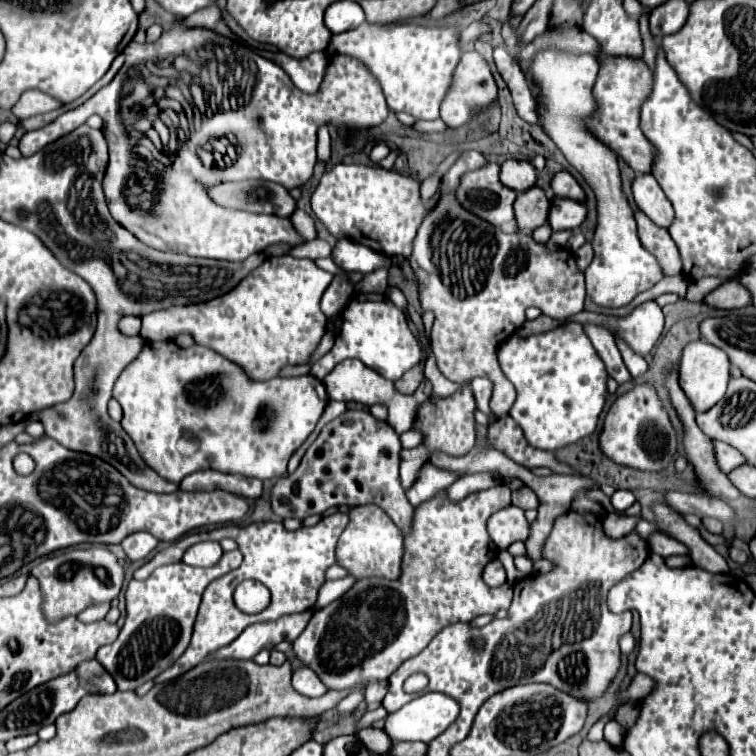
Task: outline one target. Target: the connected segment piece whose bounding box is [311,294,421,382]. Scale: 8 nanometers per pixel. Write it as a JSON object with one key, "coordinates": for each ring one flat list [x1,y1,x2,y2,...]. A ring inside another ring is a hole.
{"coordinates":[[357,294,341,312,341,332,335,346,311,368,311,374,323,380,339,362,357,358,365,366,377,370,387,380,399,380,407,370,421,362,421,348,413,336,405,314,385,294]]}

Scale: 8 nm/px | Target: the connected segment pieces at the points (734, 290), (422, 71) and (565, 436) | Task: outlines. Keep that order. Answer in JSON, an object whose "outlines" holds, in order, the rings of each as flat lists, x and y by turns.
{"outlines":[[[729,280,723,286,719,286,717,290,709,292,705,296,705,304,713,308,725,308,725,310,743,308,743,306,753,304,753,296,739,280]],[[361,24,331,38,331,50,365,62,381,82,387,106,393,112,407,112,419,120,437,120,439,106,453,86,453,74,461,60,459,26,427,24]],[[567,322,533,336,513,334,499,348,499,366,517,388,517,400,509,410,509,416,517,422,517,426,525,434,525,440,533,448,555,452,595,432,607,400,607,368,593,348,589,336,585,334,583,324]]]}

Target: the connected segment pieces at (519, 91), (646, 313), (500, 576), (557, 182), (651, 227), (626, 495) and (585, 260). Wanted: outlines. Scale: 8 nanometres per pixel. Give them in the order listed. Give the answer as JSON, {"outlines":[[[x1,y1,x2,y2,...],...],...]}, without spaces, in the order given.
{"outlines":[[[495,48,493,52,495,64,499,74,503,76,505,84,511,90,517,114,529,122,529,124,539,124,539,114,537,114,537,100,533,96,533,88,521,66,517,64,515,56,507,48]],[[651,300,633,308,631,314,627,314,627,316,581,312,575,318,581,322,593,322,597,326,603,326,613,336,627,342,627,346,633,348,633,352,639,356,649,354,663,332,663,312]],[[495,558,491,560,485,570,483,570,483,582,491,588,497,588,497,586,503,586,505,584,505,570,501,566,501,562]],[[557,172,553,176,553,182,551,182,551,188,557,196,565,196,565,198,573,198,577,202,585,202,585,192,581,188,581,184,567,172]],[[641,210,635,212,635,220,637,220,641,244,645,244,645,248,649,248,649,252,653,252,657,256,657,260,661,260,661,268,663,268,665,276,681,274,677,246,673,244,673,238,669,236,669,232,665,228,657,226,653,220,649,220,649,216]],[[615,490,615,494,611,496,611,504,615,506,615,510,627,510,633,502,635,496,631,490]],[[587,242,585,246,581,246,577,252,575,252,575,256,577,256,577,264,579,264,579,268,581,268,581,272,591,264,591,258,593,258,593,250,591,250,591,244]]]}

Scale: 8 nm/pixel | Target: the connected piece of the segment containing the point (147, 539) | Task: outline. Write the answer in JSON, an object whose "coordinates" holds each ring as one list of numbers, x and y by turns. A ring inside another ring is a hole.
{"coordinates":[[133,532,121,542,121,546,131,562,145,558,157,544,159,544,159,540,149,532]]}

